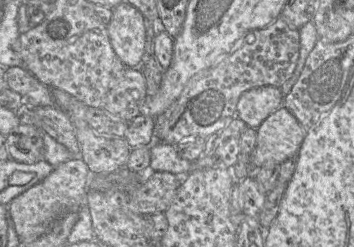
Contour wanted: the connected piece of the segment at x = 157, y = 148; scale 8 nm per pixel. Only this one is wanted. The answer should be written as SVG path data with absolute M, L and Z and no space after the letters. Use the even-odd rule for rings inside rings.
M153 142L150 146L150 164L148 172L170 172L185 176L191 171L192 162L178 155L175 145Z

